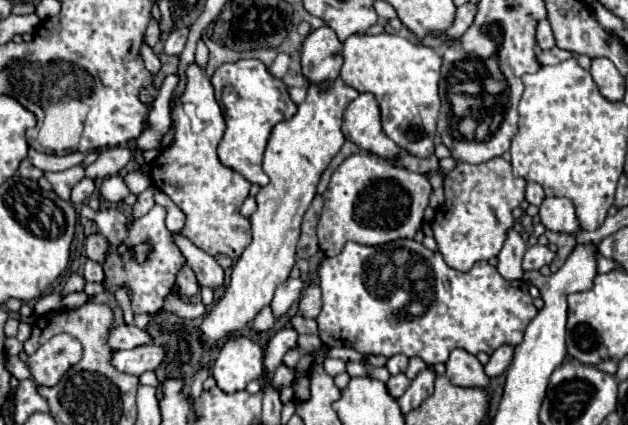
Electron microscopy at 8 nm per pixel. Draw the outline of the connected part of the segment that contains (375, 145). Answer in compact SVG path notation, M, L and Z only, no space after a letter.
M364 92L352 100L344 112L342 134L366 152L374 152L382 158L396 158L400 148L384 134L380 122L378 100Z

